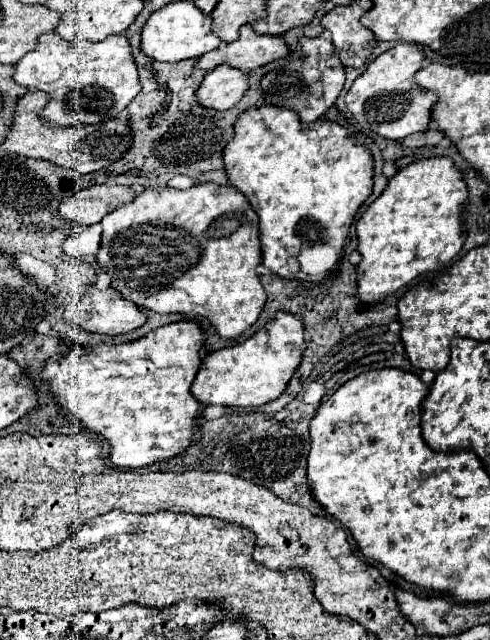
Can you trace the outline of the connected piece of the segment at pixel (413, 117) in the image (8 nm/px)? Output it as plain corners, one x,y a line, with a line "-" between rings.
397,43
393,49
371,61
367,71
355,79
349,93
345,95
345,103
357,123
361,127
371,127
371,131
381,137
397,141
417,131
425,131
431,121
433,105
439,97
419,87
413,79
423,67
423,61
425,53
415,43

